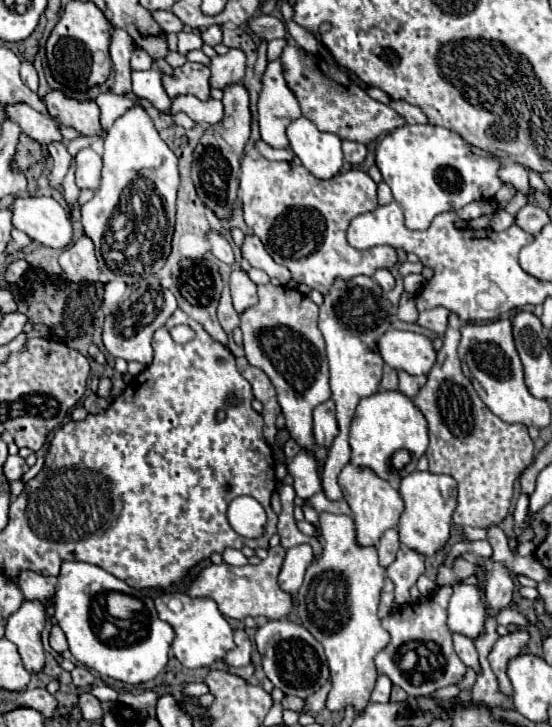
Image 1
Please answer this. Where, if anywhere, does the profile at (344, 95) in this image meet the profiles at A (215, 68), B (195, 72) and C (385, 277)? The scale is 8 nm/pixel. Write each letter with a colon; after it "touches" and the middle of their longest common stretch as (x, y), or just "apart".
A: apart
B: apart
C: apart

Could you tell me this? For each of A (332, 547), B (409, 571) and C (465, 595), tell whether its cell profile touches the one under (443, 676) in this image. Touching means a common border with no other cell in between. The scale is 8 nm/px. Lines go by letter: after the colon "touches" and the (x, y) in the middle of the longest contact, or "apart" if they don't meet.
A: touches (382, 648)
B: touches (403, 604)
C: touches (446, 612)

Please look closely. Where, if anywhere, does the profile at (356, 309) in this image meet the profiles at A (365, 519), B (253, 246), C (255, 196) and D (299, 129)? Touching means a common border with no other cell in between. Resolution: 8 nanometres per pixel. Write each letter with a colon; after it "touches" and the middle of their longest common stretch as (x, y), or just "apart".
A: touches (337, 481)
B: apart
C: touches (347, 280)
D: apart

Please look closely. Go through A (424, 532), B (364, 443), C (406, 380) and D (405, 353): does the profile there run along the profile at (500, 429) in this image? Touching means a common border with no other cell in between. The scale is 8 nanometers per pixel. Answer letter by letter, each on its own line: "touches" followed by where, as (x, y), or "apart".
A: touches (456, 490)
B: touches (425, 420)
C: touches (421, 387)
D: touches (434, 364)

